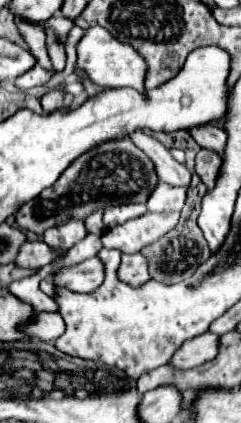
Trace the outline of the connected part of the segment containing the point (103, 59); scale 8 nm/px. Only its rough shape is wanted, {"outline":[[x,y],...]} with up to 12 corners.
{"outline":[[102,26],[76,44],[78,68],[102,88],[144,90],[146,62]]}

